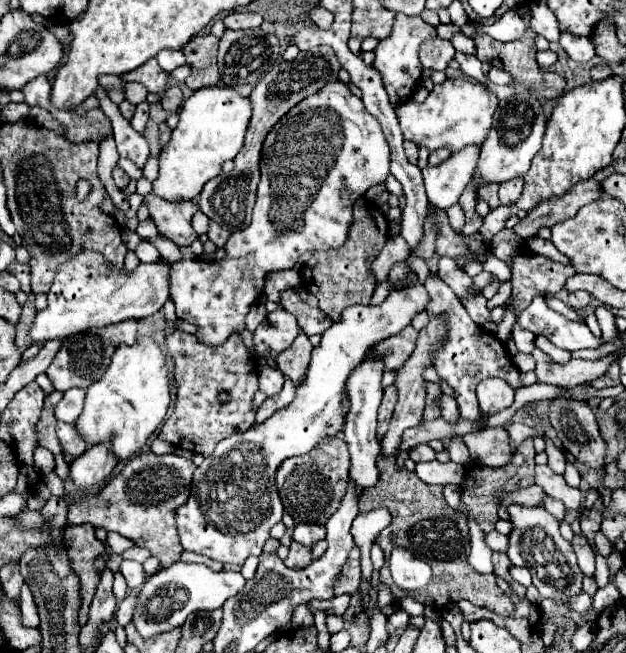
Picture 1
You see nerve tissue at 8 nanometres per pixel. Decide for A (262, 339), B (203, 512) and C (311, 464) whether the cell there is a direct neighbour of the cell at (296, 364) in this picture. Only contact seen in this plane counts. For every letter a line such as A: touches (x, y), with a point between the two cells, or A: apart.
A: touches (288, 346)
B: touches (307, 366)
C: apart

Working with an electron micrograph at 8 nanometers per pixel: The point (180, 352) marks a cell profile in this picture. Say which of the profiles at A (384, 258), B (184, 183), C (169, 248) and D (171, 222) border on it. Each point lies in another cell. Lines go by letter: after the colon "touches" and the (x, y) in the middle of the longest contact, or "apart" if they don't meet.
A: apart
B: apart
C: apart
D: apart

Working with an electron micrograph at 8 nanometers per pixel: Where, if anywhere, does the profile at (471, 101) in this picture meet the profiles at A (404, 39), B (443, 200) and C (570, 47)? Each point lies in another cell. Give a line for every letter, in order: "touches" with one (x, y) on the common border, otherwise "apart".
A: touches (402, 102)
B: touches (464, 147)
C: apart

